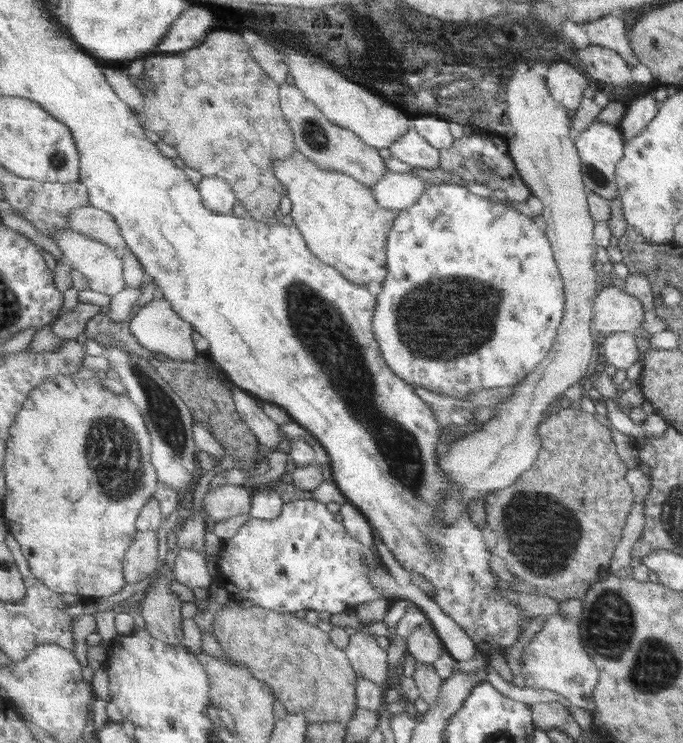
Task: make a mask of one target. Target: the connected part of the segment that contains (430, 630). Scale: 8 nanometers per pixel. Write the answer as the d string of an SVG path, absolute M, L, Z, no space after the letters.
M433 624L418 627L409 638L409 650L418 660L435 664L442 658L443 640Z

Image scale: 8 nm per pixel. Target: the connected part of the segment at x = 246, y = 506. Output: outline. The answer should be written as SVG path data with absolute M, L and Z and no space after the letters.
M227 482L208 492L204 502L211 522L225 522L236 515L251 512L253 499L249 488Z

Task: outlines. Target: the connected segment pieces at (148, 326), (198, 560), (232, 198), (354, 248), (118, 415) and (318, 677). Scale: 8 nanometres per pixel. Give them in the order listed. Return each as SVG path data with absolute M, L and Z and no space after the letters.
M165 296L154 299L150 304L141 307L135 318L130 320L130 328L142 346L154 354L166 355L168 359L178 364L181 362L194 363L201 354L194 342L194 331L196 331L194 326L176 312L172 302Z
M181 548L174 556L177 579L190 588L207 588L215 582L208 566L208 559L201 552L191 548Z
M203 177L199 189L205 198L206 206L220 214L232 215L238 195L228 180L216 177Z
M302 152L275 162L275 173L288 187L293 202L292 216L311 249L332 266L338 267L359 285L386 282L389 277L389 236L401 210L382 206L374 191L354 175L323 167Z
M58 375L46 379L37 390L33 391L24 410L18 415L17 422L11 430L8 455L6 455L7 494L4 500L4 517L8 530L20 541L23 551L31 564L34 574L40 577L52 590L71 599L82 597L109 597L122 594L129 580L125 575L125 560L130 547L134 544L137 532L137 522L142 509L155 496L161 484L157 468L153 464L153 435L146 422L142 409L130 399L130 396L116 394L102 386L99 378L70 378L69 375Z
M244 605L234 608L222 608L215 617L214 628L214 635L218 638L225 654L229 656L229 658L233 658L238 664L245 664L254 673L254 676L258 676L262 682L268 682L268 684L274 688L274 692L278 694L278 700L282 700L282 702L284 702L284 706L288 712L292 714L303 714L305 717L308 717L309 724L325 722L347 723L352 720L353 716L355 716L354 712L356 712L356 709L359 707L359 698L357 695L357 682L359 676L355 671L354 665L352 664L348 653L333 641L330 632L324 632L320 626L314 626L314 624L307 622L303 616L299 616L295 613L278 612L276 610L256 606L252 608L245 608Z

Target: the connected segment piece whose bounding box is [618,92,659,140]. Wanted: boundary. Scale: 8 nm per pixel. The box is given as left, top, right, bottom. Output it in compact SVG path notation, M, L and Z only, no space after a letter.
M648 92L627 106L624 116L618 124L621 133L626 138L640 134L648 123L657 115L659 103L654 99L654 93Z

